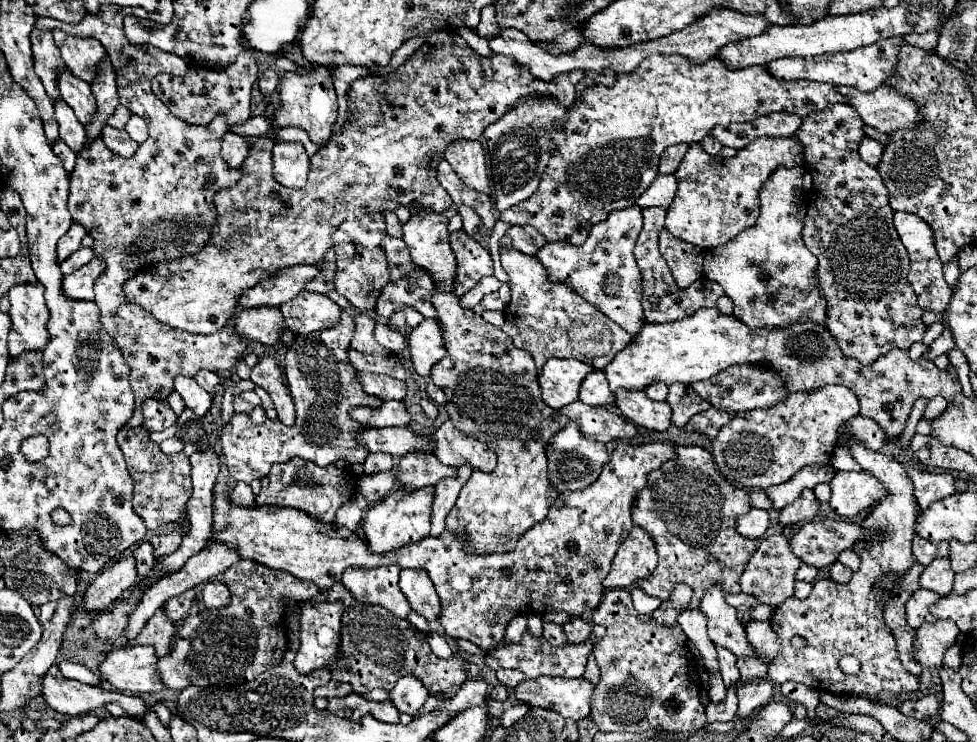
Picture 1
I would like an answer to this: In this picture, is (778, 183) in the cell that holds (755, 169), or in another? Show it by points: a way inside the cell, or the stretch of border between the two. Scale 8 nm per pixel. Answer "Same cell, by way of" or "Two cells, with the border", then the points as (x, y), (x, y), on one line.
Two cells, with the border (725, 244), (733, 240), (743, 230), (757, 223), (761, 213), (761, 190), (769, 176), (779, 166), (804, 165)

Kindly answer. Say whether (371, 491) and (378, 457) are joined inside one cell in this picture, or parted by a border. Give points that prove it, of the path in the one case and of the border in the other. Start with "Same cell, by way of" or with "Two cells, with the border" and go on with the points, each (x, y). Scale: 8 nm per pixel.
Two cells, with the border (364, 475), (376, 474), (379, 472), (386, 472), (394, 469)

